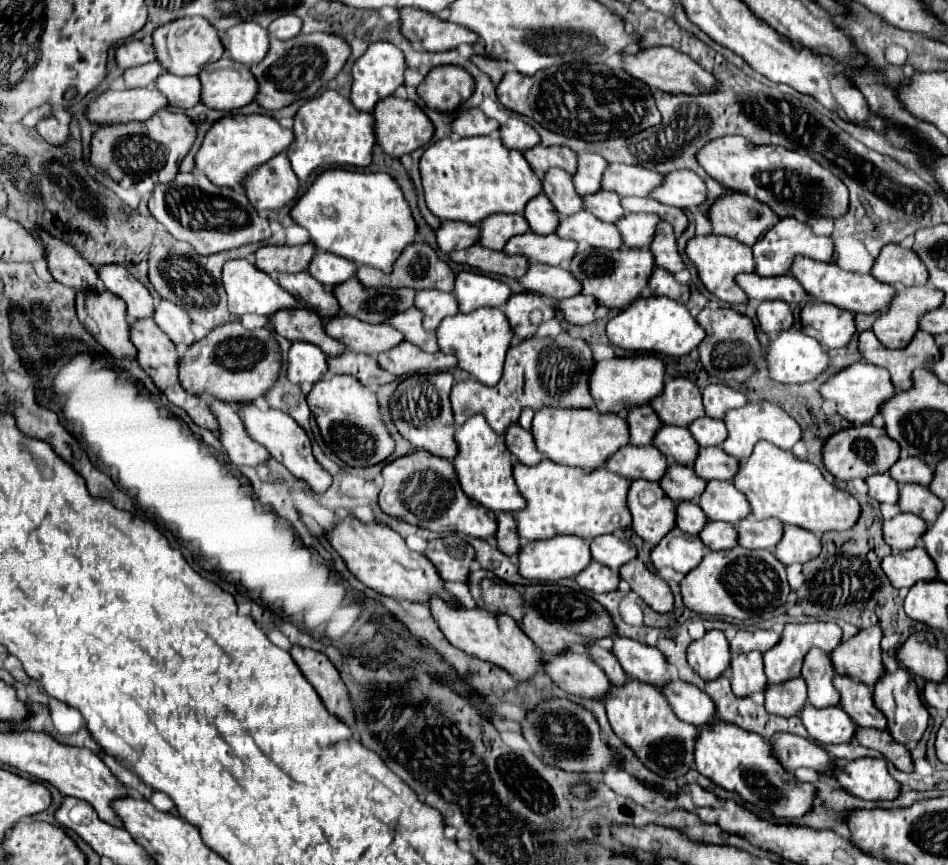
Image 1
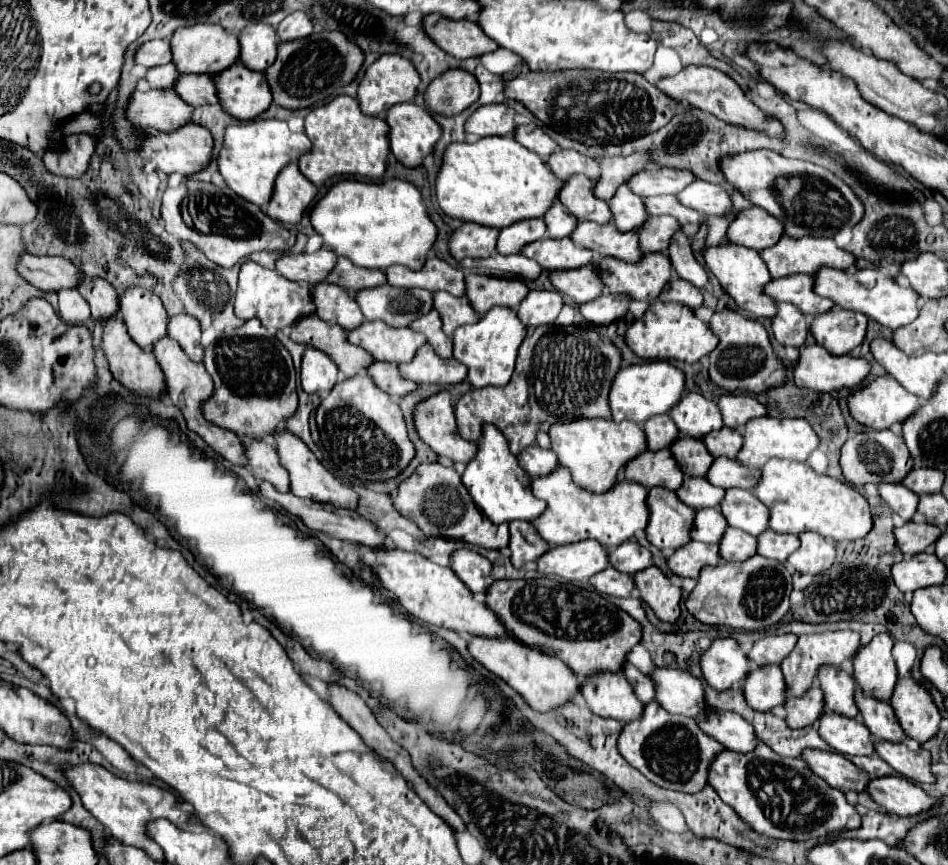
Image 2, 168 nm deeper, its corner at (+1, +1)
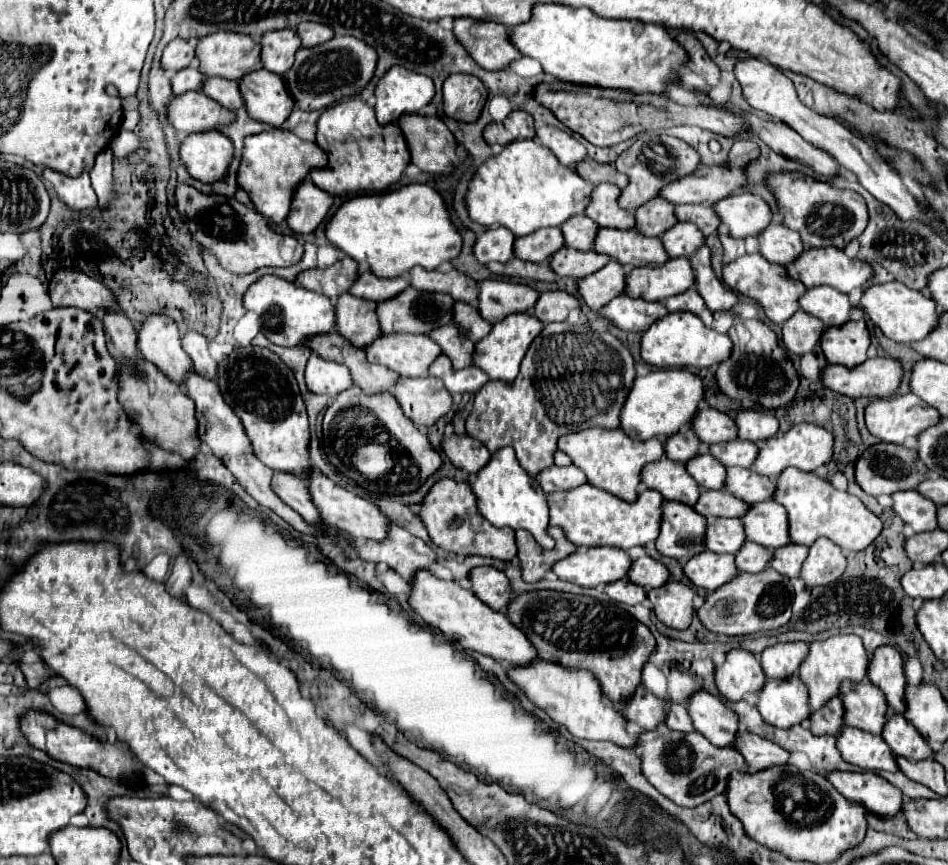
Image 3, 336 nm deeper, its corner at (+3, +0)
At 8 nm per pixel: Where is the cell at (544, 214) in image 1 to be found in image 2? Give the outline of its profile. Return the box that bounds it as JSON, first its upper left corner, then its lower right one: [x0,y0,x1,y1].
[544,203,578,239]

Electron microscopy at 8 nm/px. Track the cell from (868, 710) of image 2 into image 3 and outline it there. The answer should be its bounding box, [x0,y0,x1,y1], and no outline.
[882,714,930,760]

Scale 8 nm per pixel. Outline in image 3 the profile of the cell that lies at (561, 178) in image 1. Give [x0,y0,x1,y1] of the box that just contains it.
[584,184,634,230]

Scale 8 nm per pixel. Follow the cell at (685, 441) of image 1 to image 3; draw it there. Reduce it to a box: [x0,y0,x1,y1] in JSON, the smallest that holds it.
[684,454,726,488]

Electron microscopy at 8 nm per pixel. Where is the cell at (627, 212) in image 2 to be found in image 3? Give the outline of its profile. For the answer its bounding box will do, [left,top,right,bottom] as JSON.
[634,198,676,236]

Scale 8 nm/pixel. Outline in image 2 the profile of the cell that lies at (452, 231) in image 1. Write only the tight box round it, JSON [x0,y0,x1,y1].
[450,223,498,261]

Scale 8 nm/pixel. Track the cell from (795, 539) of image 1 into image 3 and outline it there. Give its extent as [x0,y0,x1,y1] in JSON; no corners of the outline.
[800,538,846,588]

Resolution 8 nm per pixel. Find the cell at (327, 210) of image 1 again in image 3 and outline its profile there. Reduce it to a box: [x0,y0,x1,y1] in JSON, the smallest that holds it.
[326,184,462,278]

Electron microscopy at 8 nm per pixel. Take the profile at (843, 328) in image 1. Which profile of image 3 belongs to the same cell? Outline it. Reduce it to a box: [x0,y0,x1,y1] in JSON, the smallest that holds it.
[820,320,870,366]

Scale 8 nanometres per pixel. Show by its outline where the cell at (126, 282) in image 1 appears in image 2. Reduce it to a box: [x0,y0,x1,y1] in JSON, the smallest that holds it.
[122,287,168,351]

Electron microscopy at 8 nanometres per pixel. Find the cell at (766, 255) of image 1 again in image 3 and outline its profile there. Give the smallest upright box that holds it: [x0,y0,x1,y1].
[786,246,872,294]

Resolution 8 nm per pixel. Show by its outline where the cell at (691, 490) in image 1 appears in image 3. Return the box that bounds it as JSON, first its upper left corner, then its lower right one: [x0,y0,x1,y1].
[696,490,748,518]

